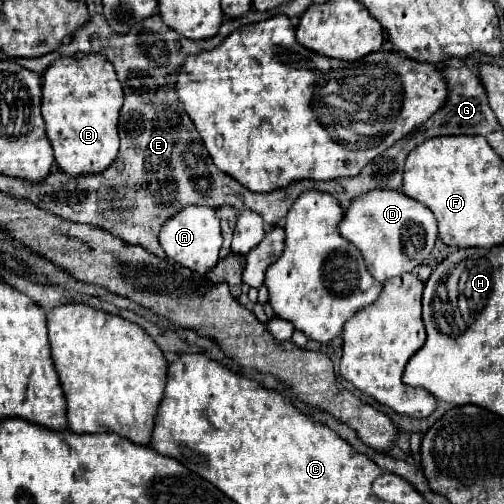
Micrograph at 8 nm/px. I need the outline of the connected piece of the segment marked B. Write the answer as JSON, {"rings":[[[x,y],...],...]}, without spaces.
{"rings":[[[87,54],[83,60],[75,58],[59,58],[45,74],[43,74],[43,120],[47,124],[47,138],[51,140],[55,152],[55,164],[61,172],[69,176],[81,174],[101,174],[105,168],[113,164],[119,152],[119,134],[117,122],[123,106],[123,88],[115,76],[113,64],[99,54]]]}

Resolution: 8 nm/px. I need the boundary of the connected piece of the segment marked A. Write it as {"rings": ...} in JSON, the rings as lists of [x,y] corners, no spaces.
{"rings":[[[187,206],[185,210],[181,210],[181,214],[173,216],[169,222],[165,222],[165,226],[161,228],[161,234],[159,234],[159,242],[161,242],[161,248],[165,250],[167,258],[205,276],[209,270],[213,270],[217,266],[219,250],[223,244],[219,218],[213,208]]]}

